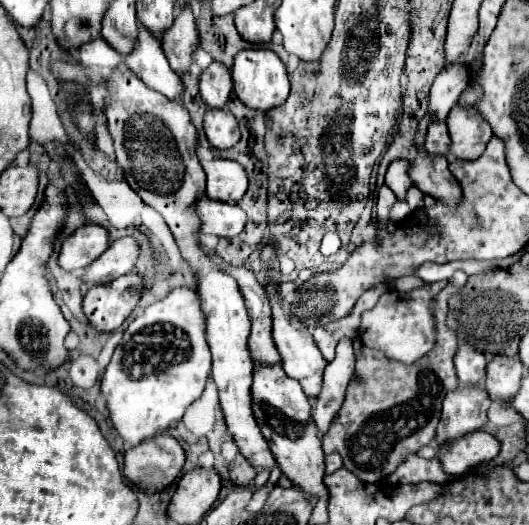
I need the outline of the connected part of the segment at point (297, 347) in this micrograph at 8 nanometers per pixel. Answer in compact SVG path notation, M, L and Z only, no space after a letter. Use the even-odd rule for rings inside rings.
M268 282L268 284L266 284L266 292L268 292L268 300L270 300L270 304L272 304L272 338L274 338L276 350L280 352L284 372L286 372L290 378L298 380L308 396L316 396L316 394L320 392L322 374L324 374L324 368L326 368L328 362L322 358L320 350L316 348L316 344L314 344L312 334L308 332L308 328L292 314L290 304L286 304L286 302L282 300L282 296L278 294L278 286L276 286L274 282Z

